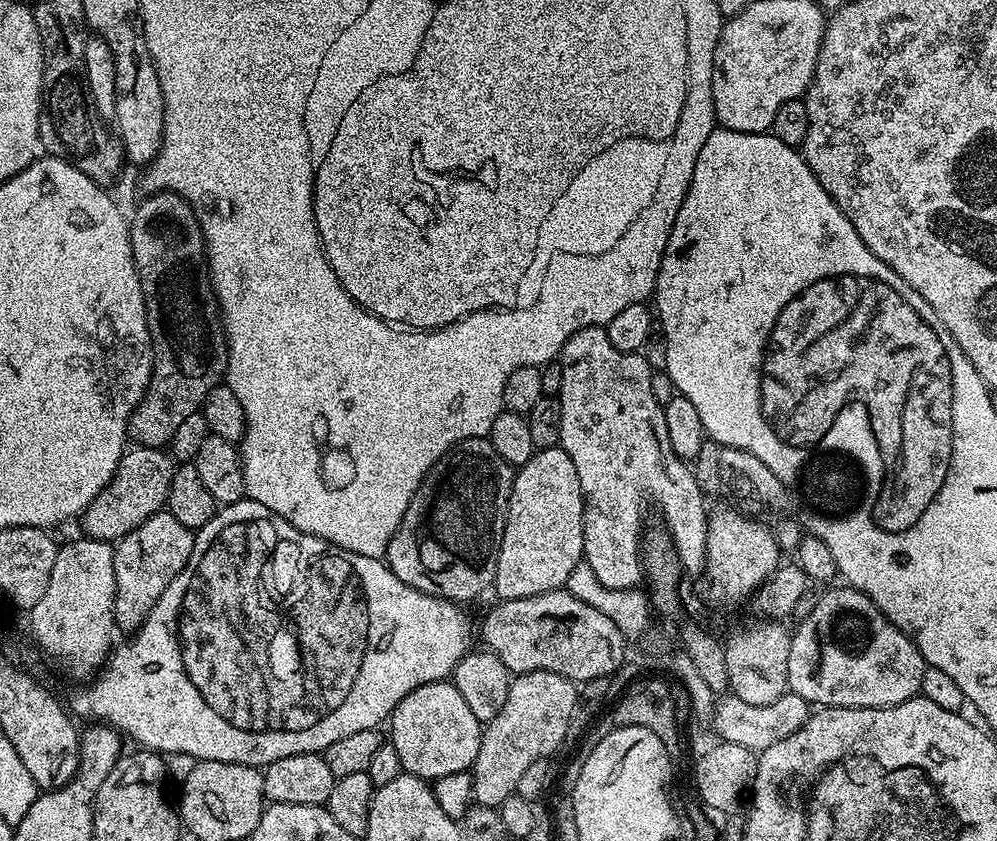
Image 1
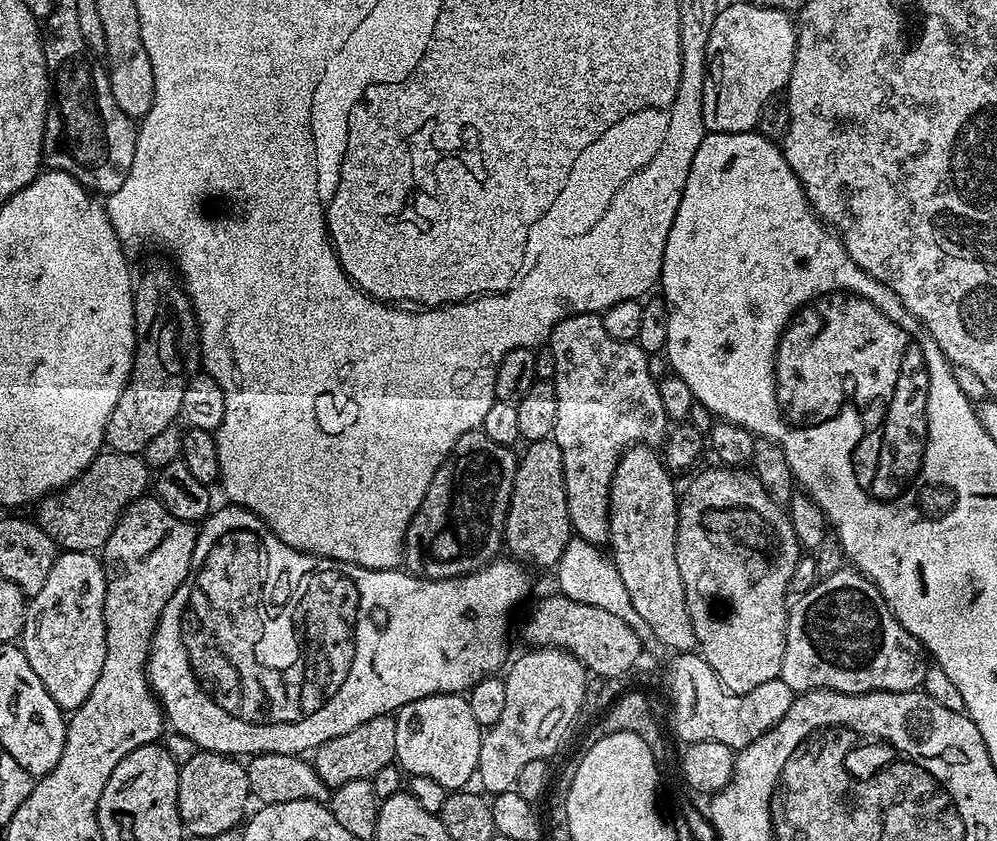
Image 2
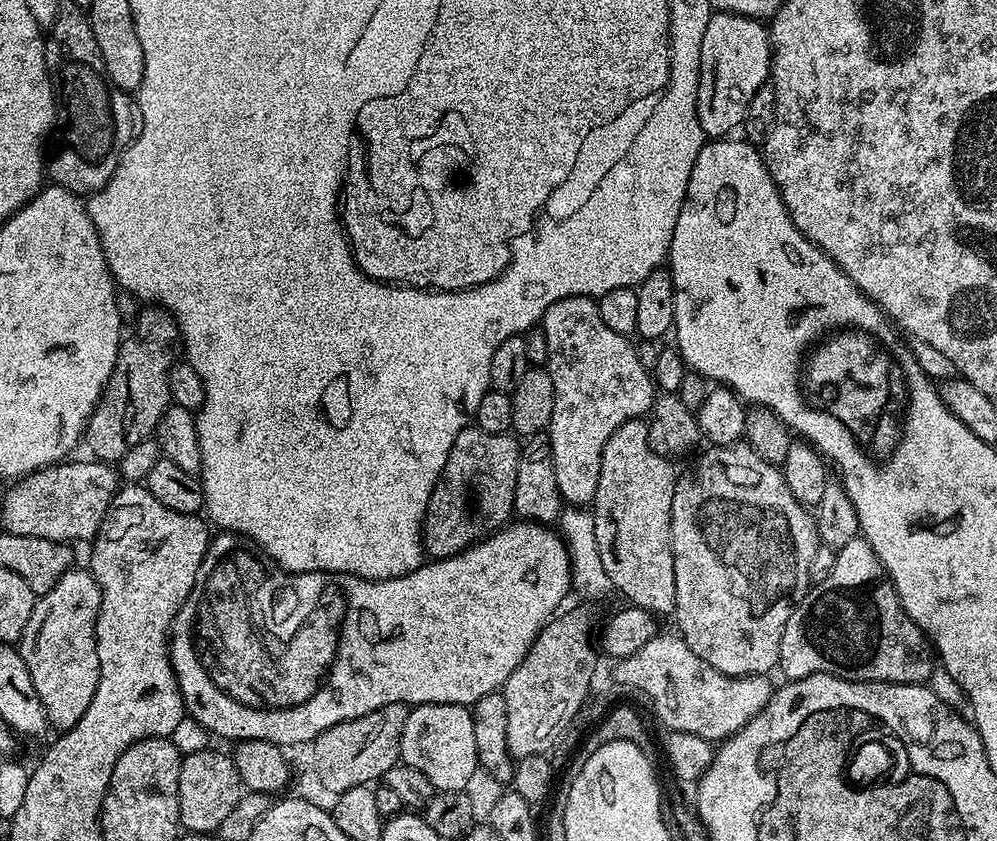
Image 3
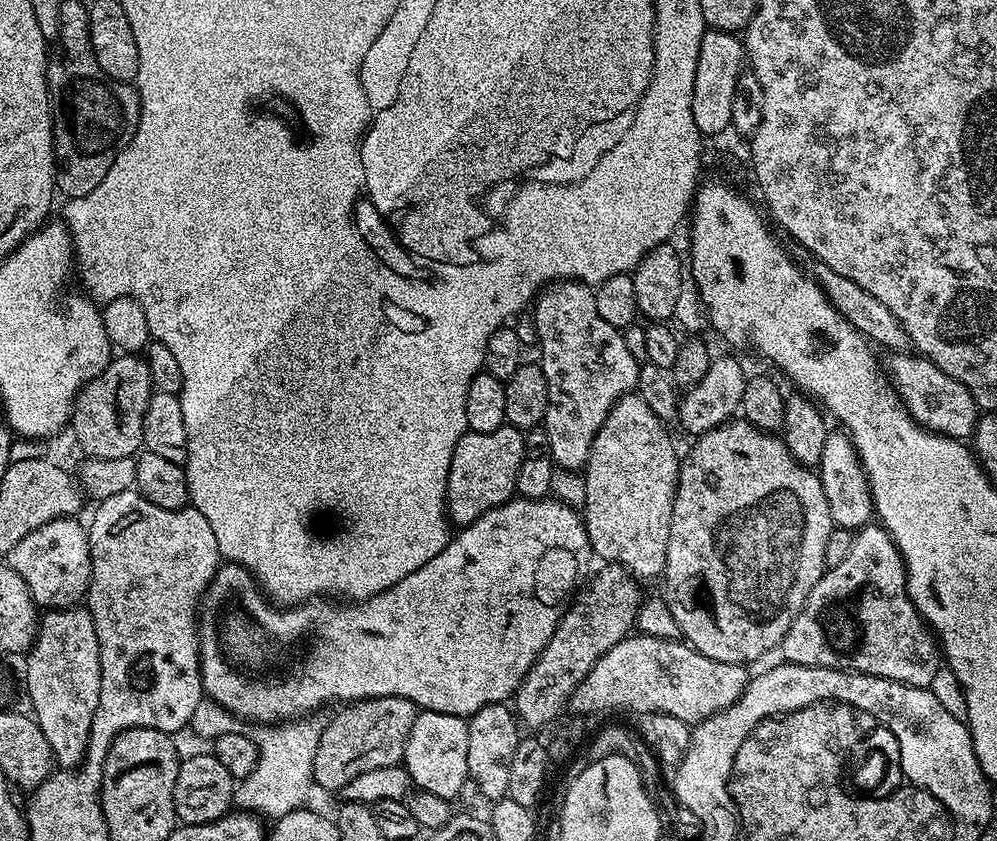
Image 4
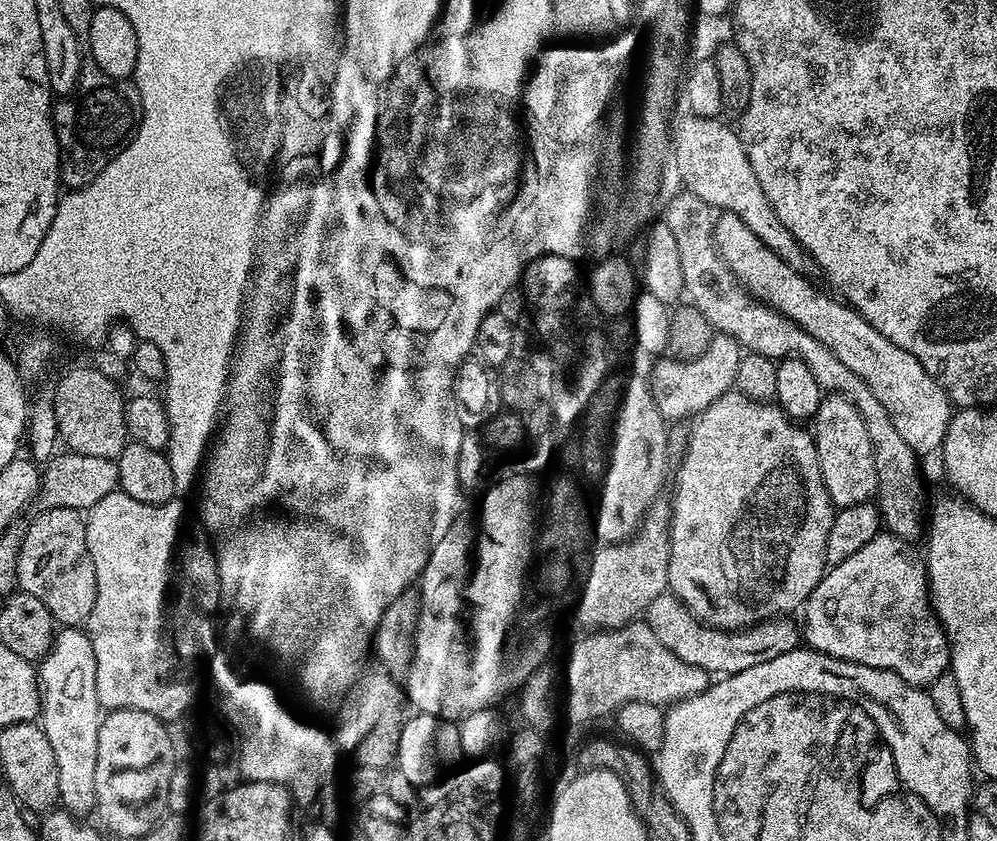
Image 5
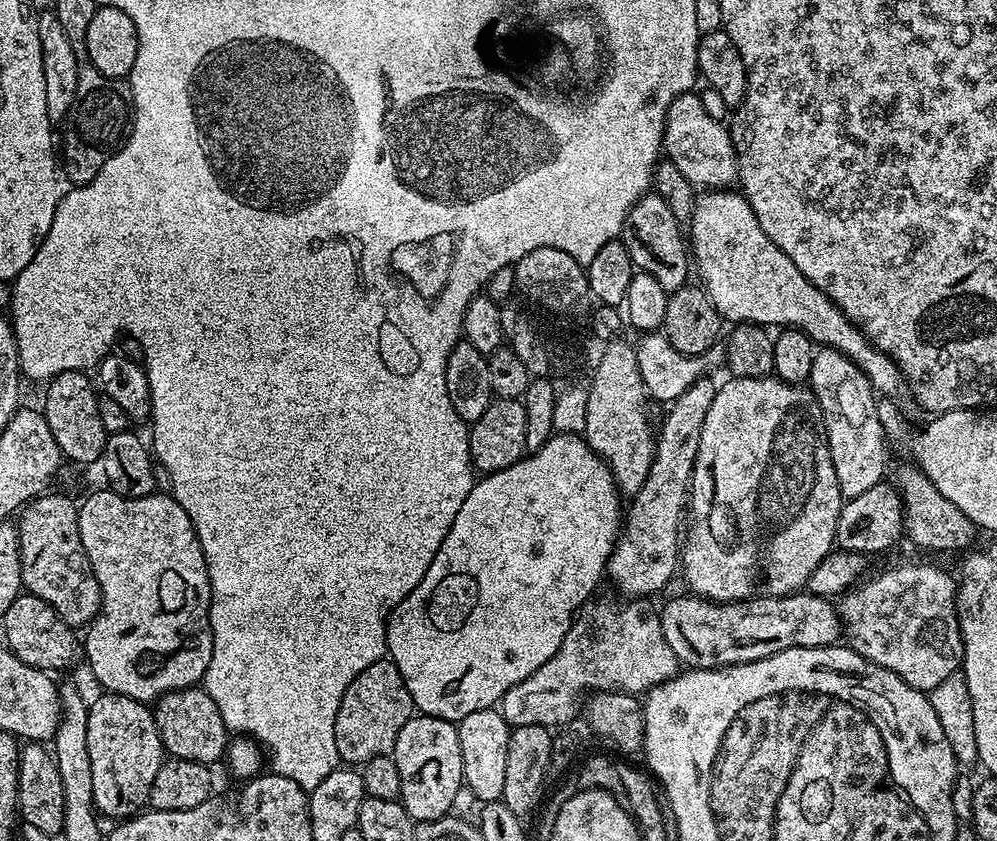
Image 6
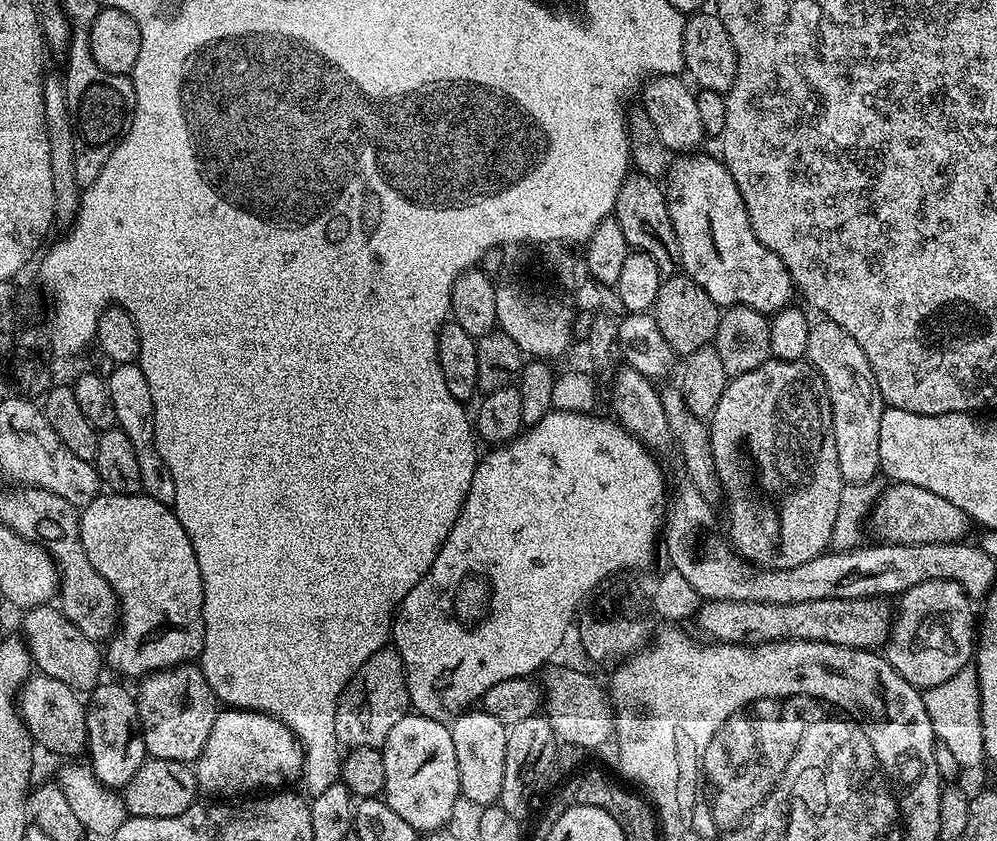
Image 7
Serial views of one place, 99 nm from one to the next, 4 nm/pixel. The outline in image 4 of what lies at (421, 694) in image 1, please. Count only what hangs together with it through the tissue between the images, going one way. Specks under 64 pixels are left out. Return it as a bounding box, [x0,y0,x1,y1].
[402,711,469,801]

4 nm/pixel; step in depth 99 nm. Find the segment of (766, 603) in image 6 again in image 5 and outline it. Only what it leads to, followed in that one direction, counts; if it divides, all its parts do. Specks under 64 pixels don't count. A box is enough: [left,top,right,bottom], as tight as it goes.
[646,591,802,676]

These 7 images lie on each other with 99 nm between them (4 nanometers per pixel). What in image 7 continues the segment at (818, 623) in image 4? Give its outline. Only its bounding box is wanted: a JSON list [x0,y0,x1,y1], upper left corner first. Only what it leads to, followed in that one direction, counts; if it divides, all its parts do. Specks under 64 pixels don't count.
[886,580,978,690]

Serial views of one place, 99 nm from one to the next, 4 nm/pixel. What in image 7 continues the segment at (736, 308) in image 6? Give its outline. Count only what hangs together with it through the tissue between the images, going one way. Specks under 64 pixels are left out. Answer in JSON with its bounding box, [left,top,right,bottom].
[666,154,794,314]

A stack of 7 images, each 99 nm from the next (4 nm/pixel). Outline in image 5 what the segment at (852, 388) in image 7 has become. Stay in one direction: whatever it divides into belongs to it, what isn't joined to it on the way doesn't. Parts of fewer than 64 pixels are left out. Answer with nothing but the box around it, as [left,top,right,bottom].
[814,394,877,509]

